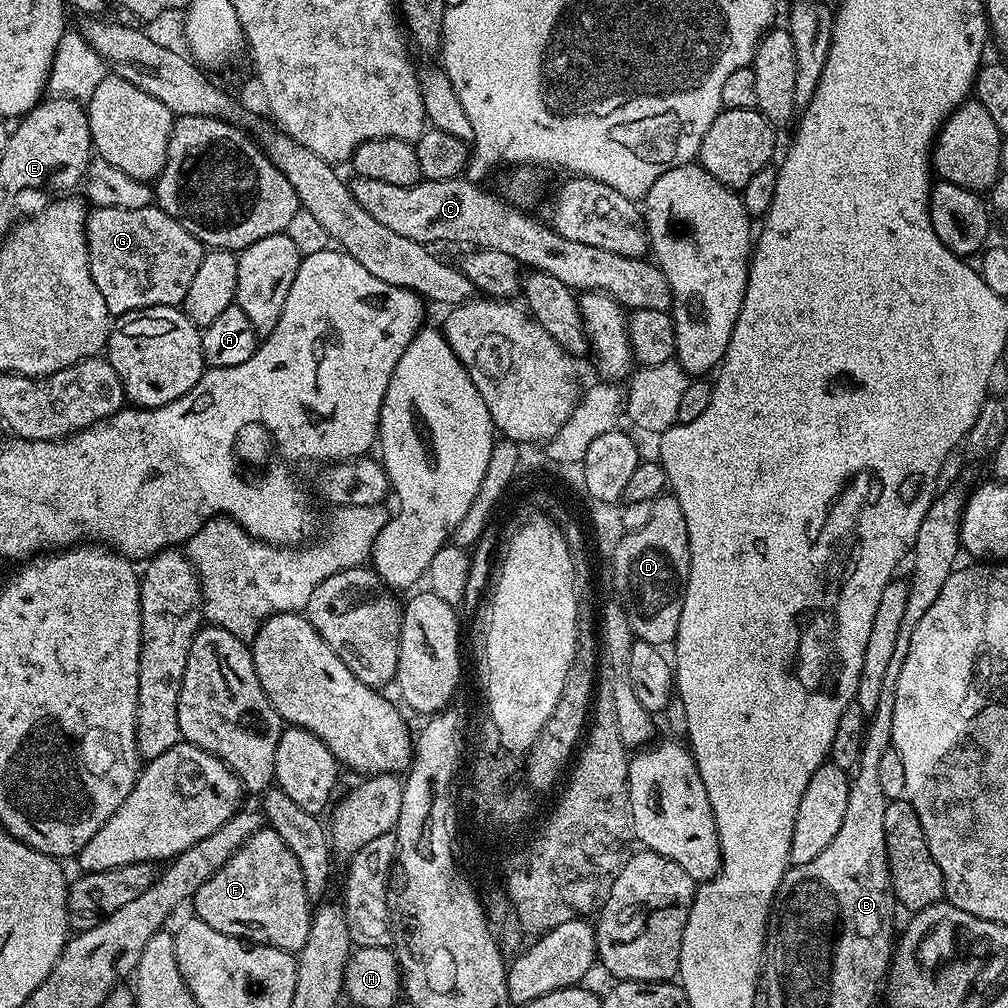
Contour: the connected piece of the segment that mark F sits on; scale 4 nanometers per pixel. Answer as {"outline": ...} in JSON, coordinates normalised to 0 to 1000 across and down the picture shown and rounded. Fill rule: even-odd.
{"outline":[[[259,819],[217,863],[195,883],[193,908],[204,919],[248,937],[263,937],[297,946],[308,927],[311,898],[300,875],[296,851],[268,819]]]}

